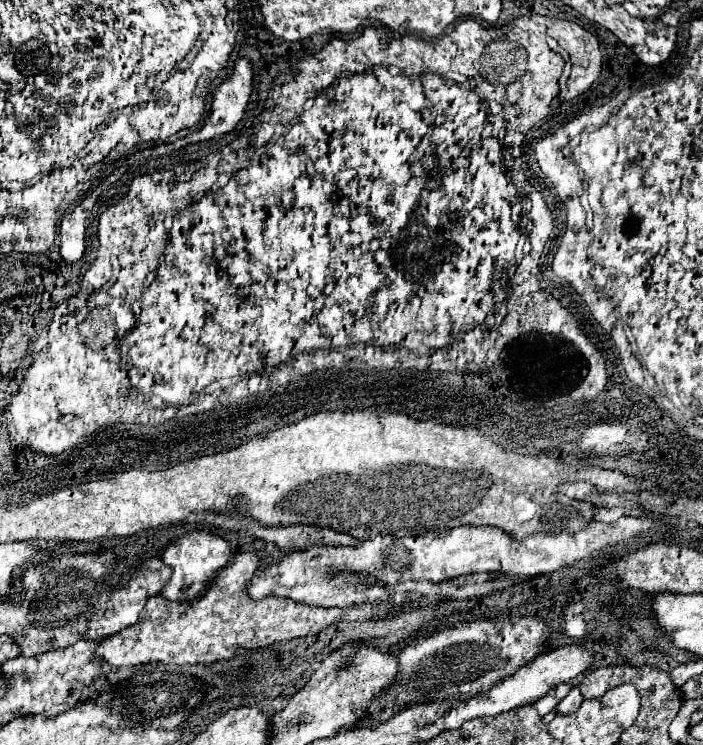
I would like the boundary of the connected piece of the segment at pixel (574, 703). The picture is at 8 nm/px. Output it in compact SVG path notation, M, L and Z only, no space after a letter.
M575 686L575 688L571 688L571 692L557 704L557 714L565 716L565 714L569 714L569 712L575 712L575 710L581 706L581 702L583 702L583 696L581 696L579 688Z

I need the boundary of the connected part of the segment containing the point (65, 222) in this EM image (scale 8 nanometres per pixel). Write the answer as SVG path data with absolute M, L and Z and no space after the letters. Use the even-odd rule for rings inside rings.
M93 194L81 202L73 212L65 214L59 226L59 238L61 238L61 256L67 264L77 262L85 252L85 233L89 222L89 216L97 202L90 202Z

